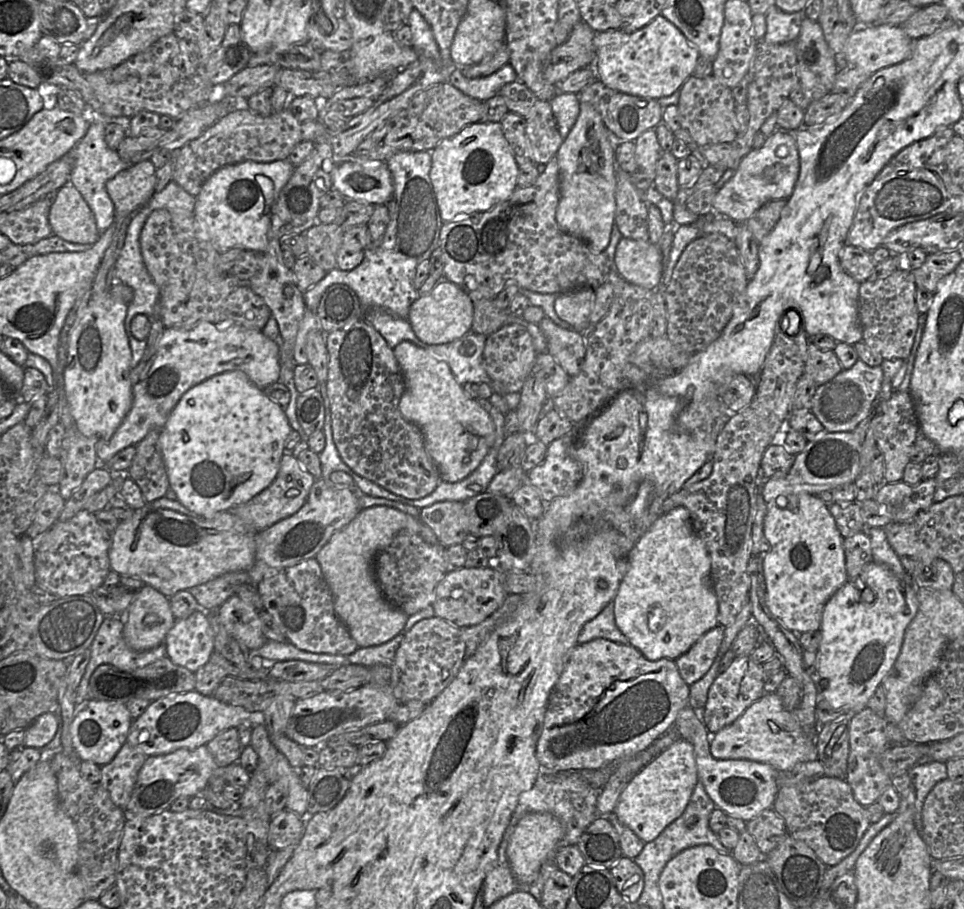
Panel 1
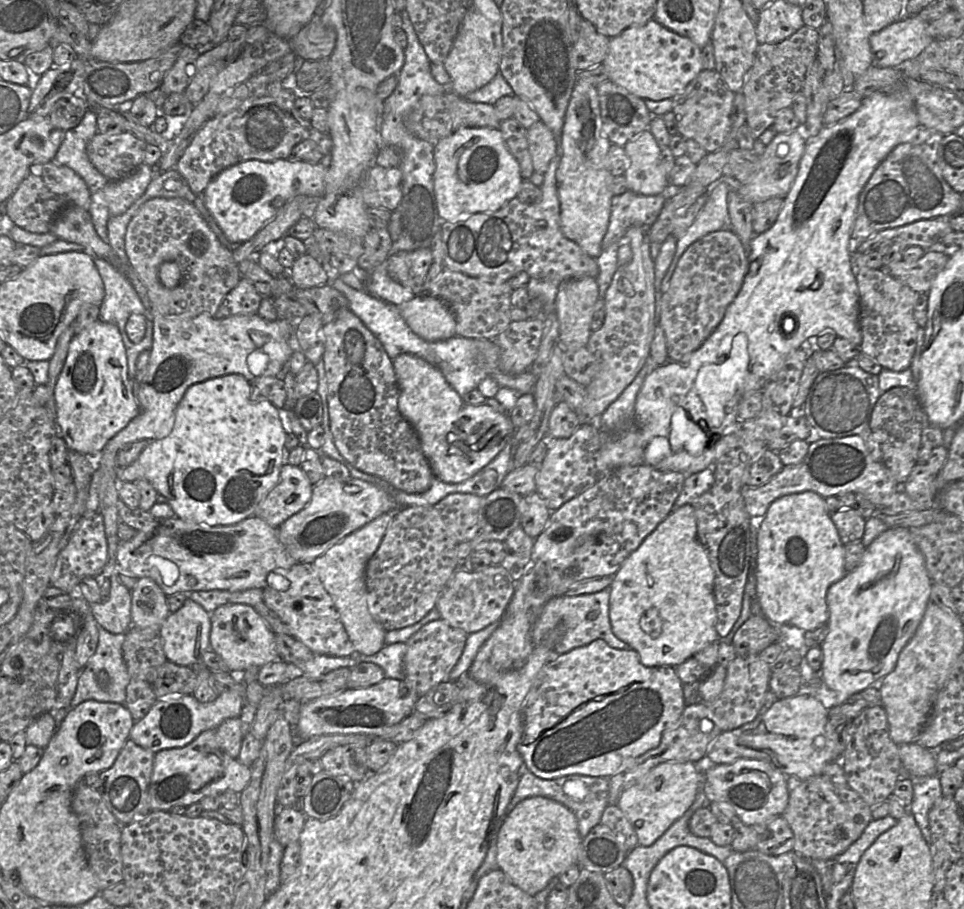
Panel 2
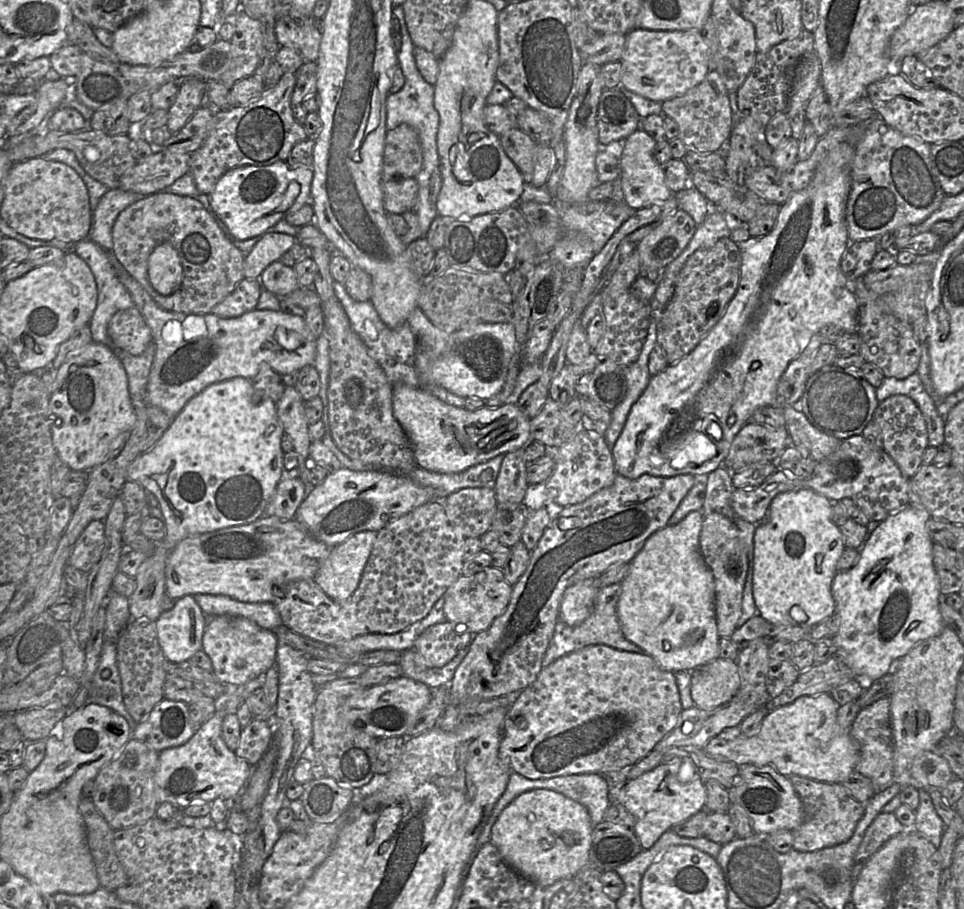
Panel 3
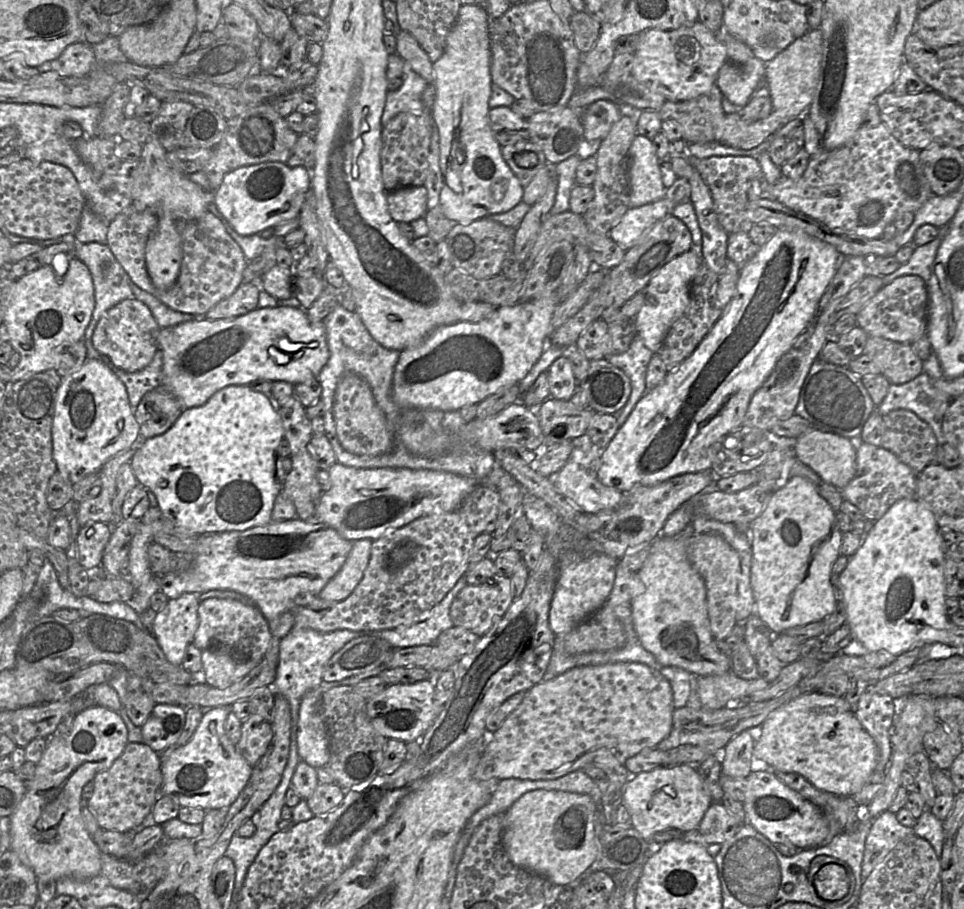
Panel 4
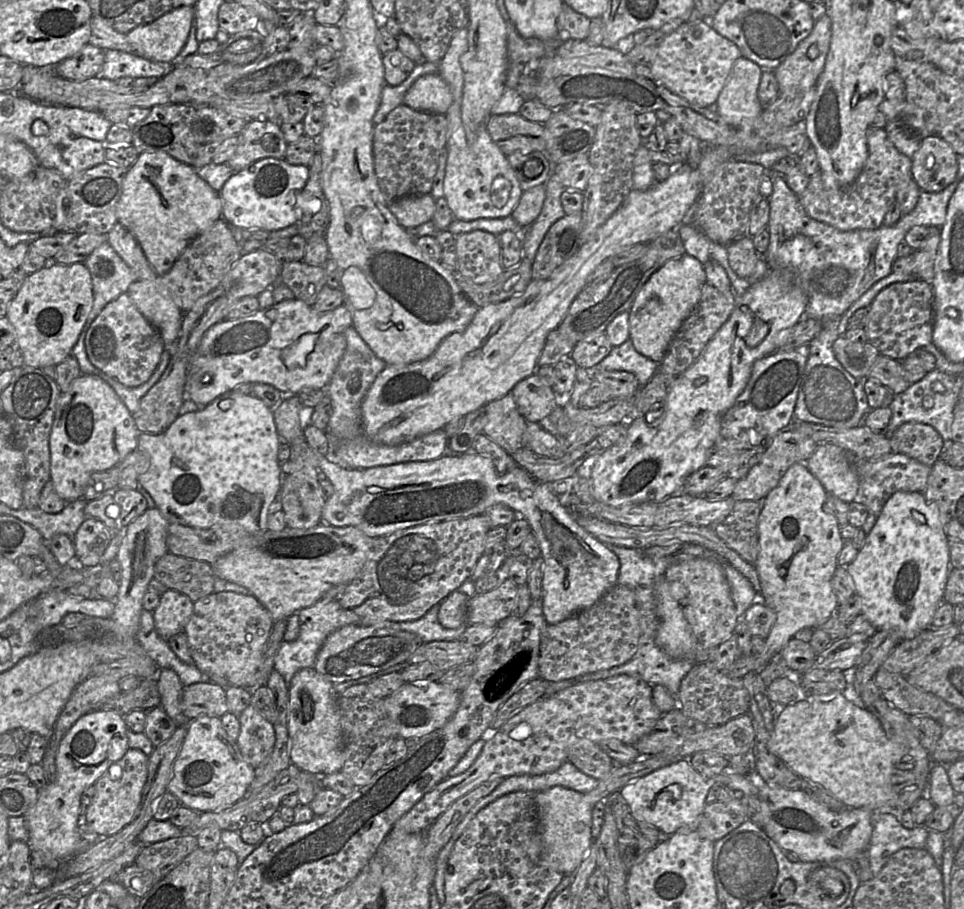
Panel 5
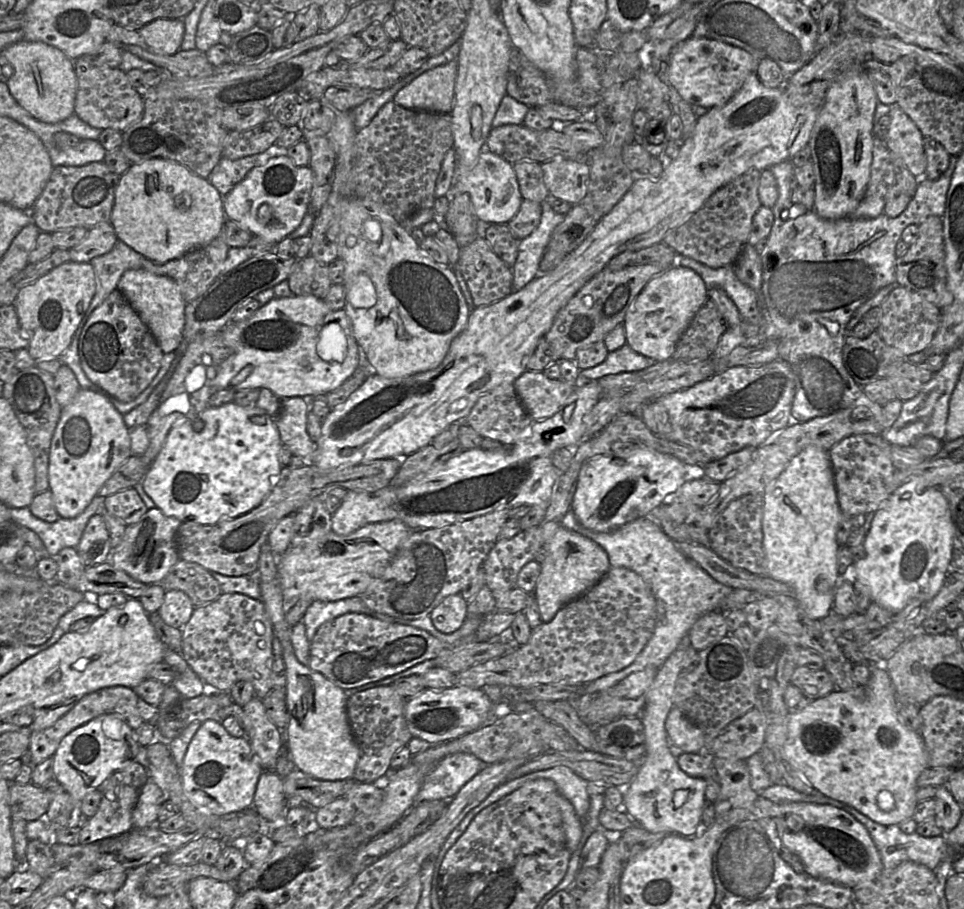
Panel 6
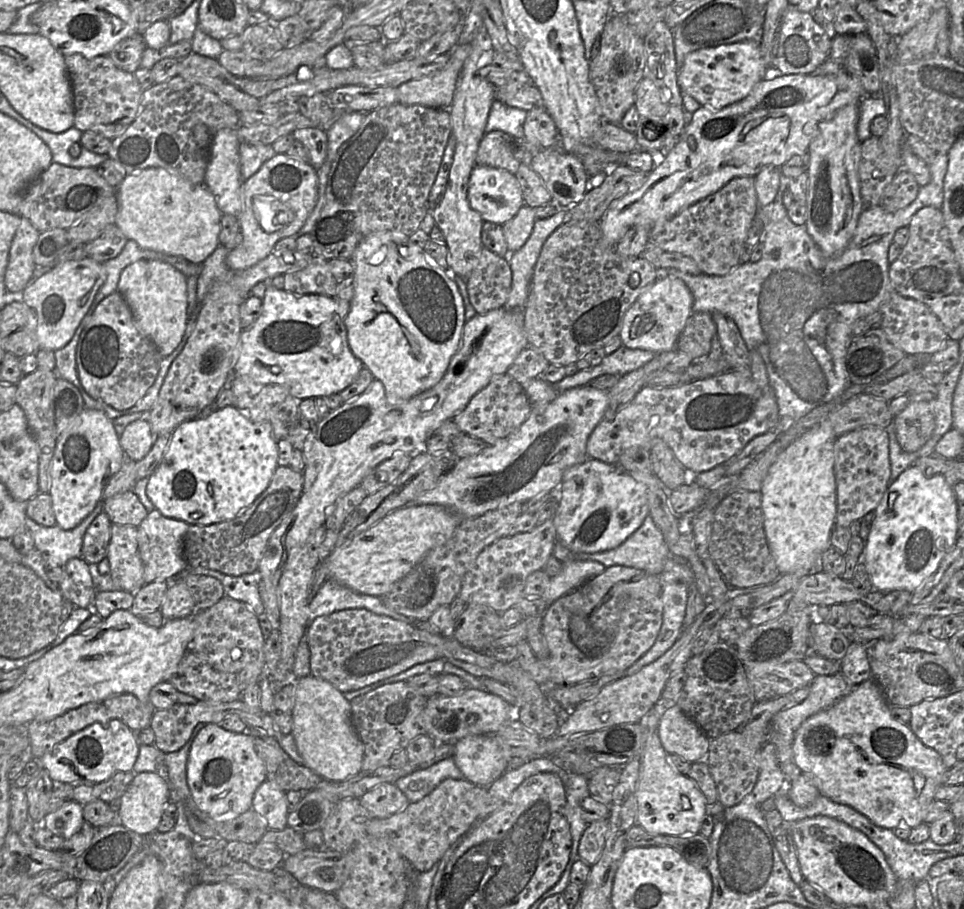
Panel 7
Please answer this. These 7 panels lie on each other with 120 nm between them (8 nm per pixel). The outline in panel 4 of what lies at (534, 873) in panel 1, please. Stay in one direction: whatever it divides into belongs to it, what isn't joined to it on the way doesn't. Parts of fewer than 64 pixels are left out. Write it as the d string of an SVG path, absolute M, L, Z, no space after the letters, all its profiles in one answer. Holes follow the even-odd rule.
M545 789L525 793L504 813L503 845L510 861L544 876L554 885L577 883L594 869L597 857L597 811L596 803L586 794Z

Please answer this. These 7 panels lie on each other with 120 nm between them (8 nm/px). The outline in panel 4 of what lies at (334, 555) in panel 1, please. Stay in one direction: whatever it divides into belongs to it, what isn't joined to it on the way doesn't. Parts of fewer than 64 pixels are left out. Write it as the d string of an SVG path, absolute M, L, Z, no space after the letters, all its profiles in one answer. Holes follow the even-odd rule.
M360 539L352 544L345 563L338 573L320 591L319 596L326 601L346 599L361 581L370 560L372 540Z

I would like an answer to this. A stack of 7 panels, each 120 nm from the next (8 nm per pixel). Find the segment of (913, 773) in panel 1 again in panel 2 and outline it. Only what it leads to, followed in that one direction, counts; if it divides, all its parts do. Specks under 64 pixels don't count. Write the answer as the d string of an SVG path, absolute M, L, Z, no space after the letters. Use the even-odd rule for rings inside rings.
M939 775L910 776L913 785L913 799L909 812L913 815L926 842L930 845L931 831L929 811L937 800L943 797Z

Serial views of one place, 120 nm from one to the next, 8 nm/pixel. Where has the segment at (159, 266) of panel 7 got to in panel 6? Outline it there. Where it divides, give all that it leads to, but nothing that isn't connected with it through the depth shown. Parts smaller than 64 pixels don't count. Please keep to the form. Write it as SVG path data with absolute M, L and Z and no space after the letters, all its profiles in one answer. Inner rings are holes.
M141 268L124 272L118 282L117 289L122 292L147 325L163 353L177 350L183 339L184 311L187 304L178 284L167 276L156 275Z

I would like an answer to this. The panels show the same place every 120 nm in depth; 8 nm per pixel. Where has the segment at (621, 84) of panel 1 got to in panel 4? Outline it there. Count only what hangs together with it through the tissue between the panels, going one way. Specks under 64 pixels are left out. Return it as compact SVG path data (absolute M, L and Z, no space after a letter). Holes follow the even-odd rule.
M699 20L674 30L648 29L639 33L631 75L651 91L661 94L667 101L686 101L698 98L710 91L716 83L719 70L727 61L727 49L716 34Z

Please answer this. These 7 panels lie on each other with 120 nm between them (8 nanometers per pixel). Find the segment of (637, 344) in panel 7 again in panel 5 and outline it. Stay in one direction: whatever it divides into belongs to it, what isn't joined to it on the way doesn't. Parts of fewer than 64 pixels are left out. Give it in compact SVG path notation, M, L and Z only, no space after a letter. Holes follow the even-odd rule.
M684 254L667 261L654 272L629 309L629 338L642 355L660 363L673 337L698 303L706 274L701 262Z

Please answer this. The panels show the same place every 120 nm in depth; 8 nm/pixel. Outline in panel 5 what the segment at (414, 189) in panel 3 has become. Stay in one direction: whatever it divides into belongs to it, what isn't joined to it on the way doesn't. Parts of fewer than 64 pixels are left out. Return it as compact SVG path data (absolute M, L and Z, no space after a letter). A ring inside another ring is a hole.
M430 194L404 196L388 204L388 209L402 228L416 228L432 220L434 198Z

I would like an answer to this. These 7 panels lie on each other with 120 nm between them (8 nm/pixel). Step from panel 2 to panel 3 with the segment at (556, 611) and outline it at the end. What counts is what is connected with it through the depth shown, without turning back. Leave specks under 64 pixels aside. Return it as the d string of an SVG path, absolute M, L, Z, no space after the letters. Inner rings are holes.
M614 583L606 587L600 587L593 612L582 623L576 626L569 626L558 620L550 640L549 646L542 660L542 667L547 667L558 658L588 645L603 644L618 650L646 654L646 652L629 641L623 634L617 615L617 604L621 594L621 583Z

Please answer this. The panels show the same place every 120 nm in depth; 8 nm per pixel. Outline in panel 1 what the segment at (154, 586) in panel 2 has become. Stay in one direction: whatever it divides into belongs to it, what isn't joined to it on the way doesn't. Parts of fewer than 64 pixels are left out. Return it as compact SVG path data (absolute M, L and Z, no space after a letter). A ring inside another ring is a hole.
M147 584L135 593L127 612L117 617L124 624L127 645L135 651L151 650L163 643L176 621L170 597Z

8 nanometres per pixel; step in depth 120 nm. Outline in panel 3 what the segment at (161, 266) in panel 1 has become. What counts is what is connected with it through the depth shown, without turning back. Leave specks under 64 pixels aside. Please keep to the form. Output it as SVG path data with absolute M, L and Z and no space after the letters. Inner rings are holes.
M158 192L143 197L119 214L112 228L112 240L112 251L116 259L161 308L170 312L209 314L245 278L243 267L245 257L226 237L199 200L194 197L167 192ZM165 242L171 244L176 250L183 268L183 280L180 287L167 296L159 294L152 287L148 278L149 256L158 245Z

